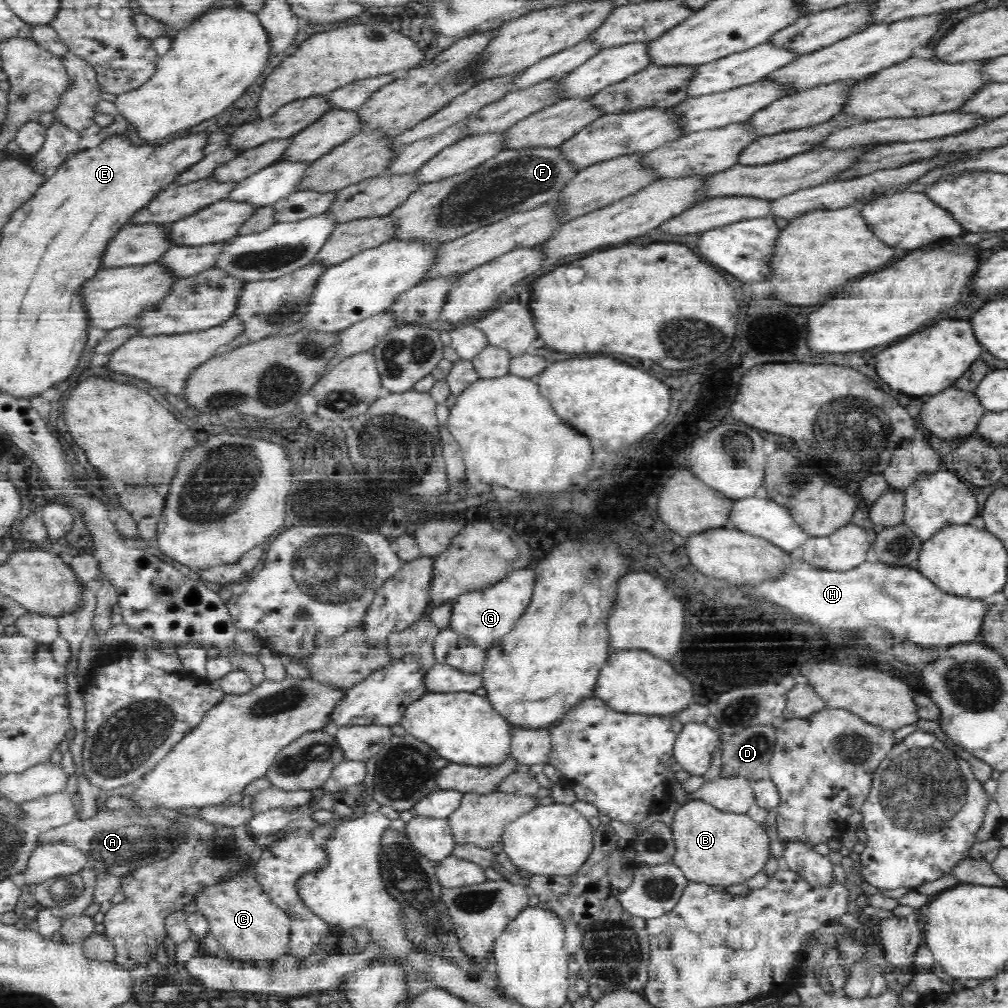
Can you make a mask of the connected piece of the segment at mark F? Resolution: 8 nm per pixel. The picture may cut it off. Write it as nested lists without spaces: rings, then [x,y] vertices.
[[[524,145],[486,160],[474,168],[427,182],[416,194],[392,213],[400,217],[396,237],[434,237],[442,241],[502,220],[513,212],[534,208],[544,201],[559,198],[570,180],[580,172],[576,161],[568,159],[559,145]]]

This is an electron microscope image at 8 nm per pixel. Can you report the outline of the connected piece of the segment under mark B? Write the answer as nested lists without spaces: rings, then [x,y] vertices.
[[[693,798],[674,810],[669,828],[675,842],[673,863],[682,868],[690,881],[726,886],[744,883],[764,868],[770,855],[769,838],[763,823],[753,820],[747,811],[731,811]]]

